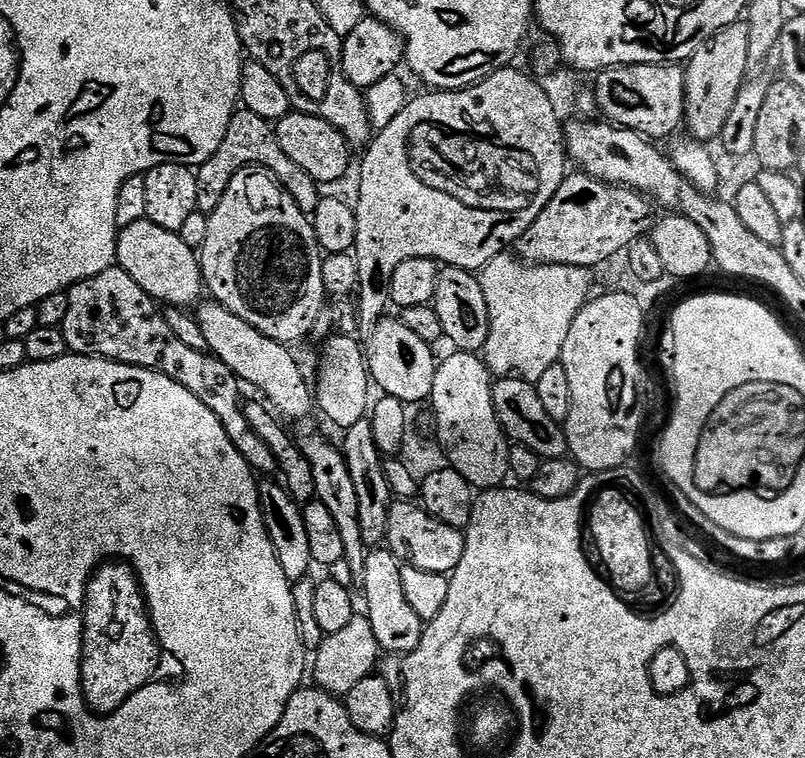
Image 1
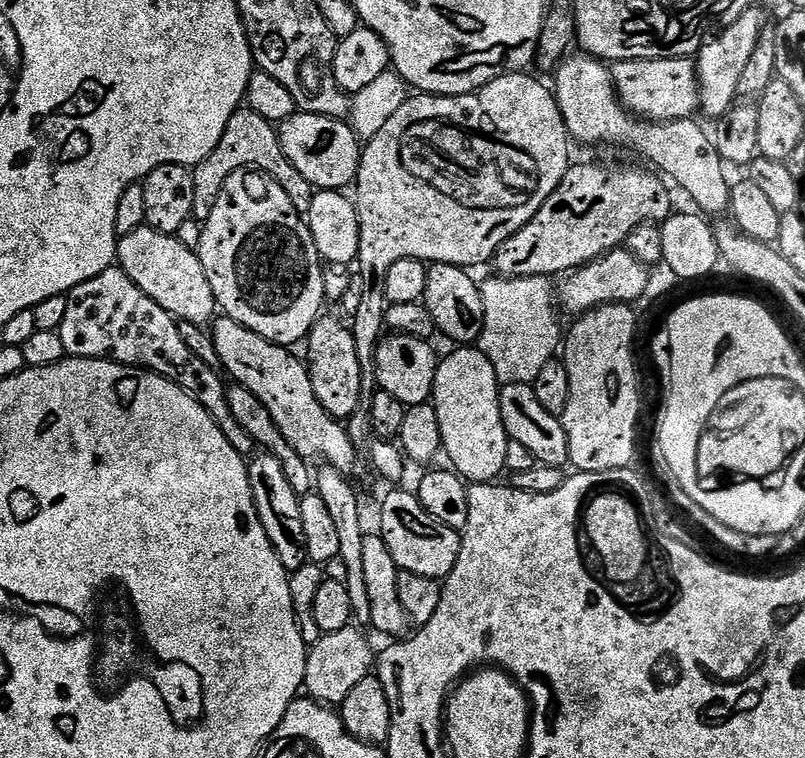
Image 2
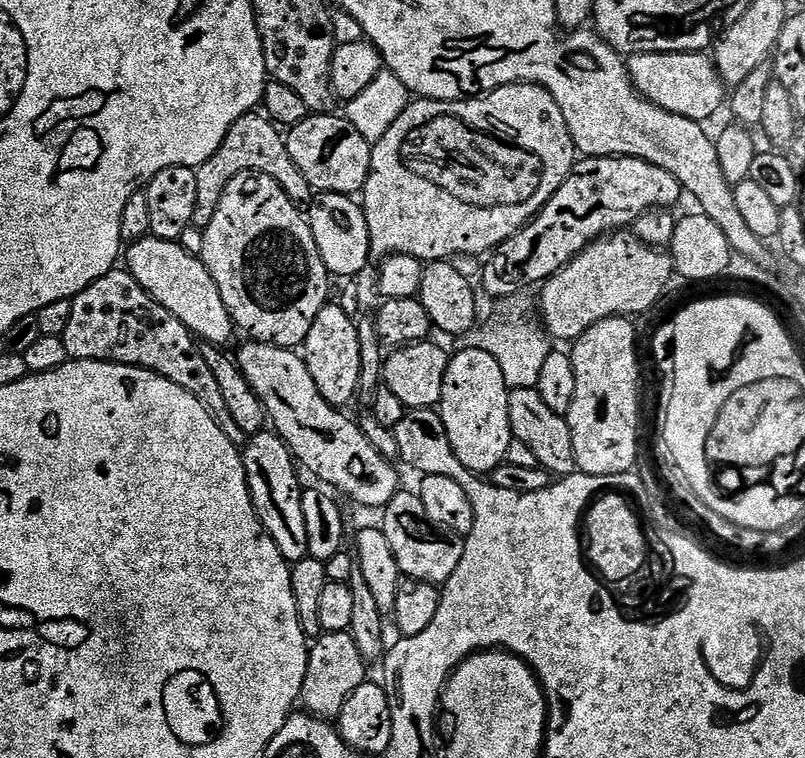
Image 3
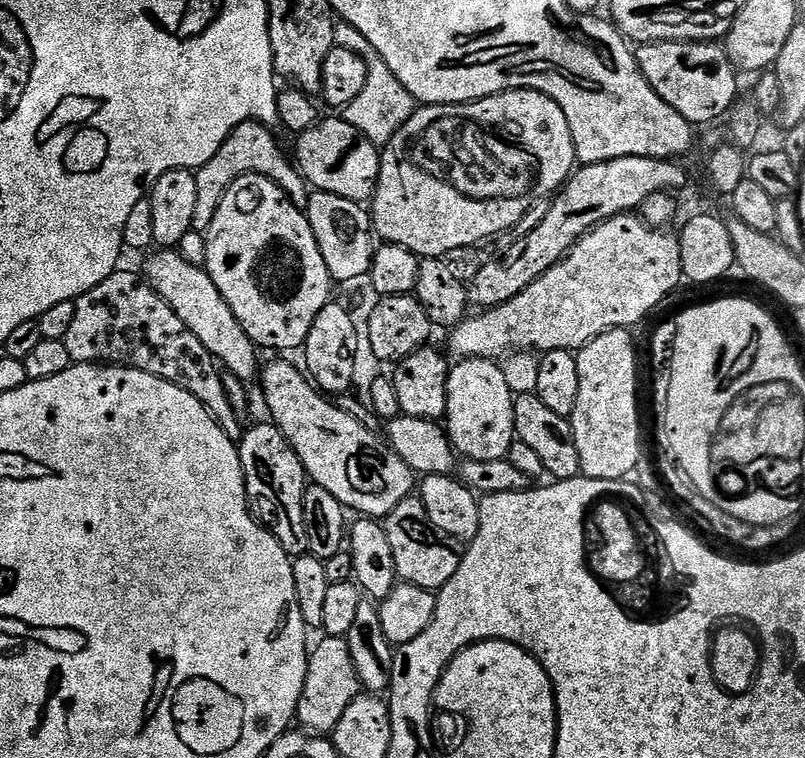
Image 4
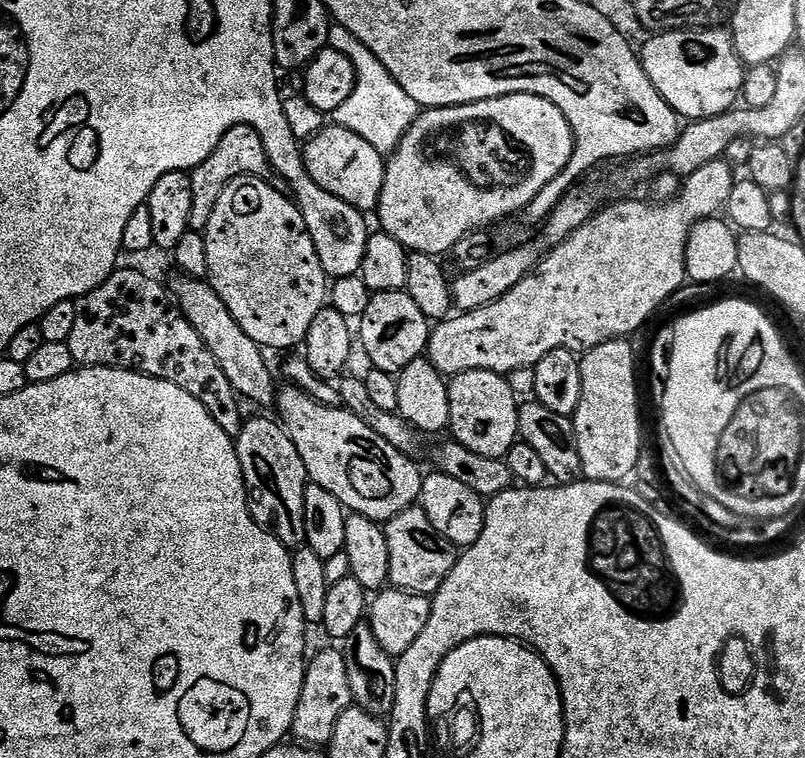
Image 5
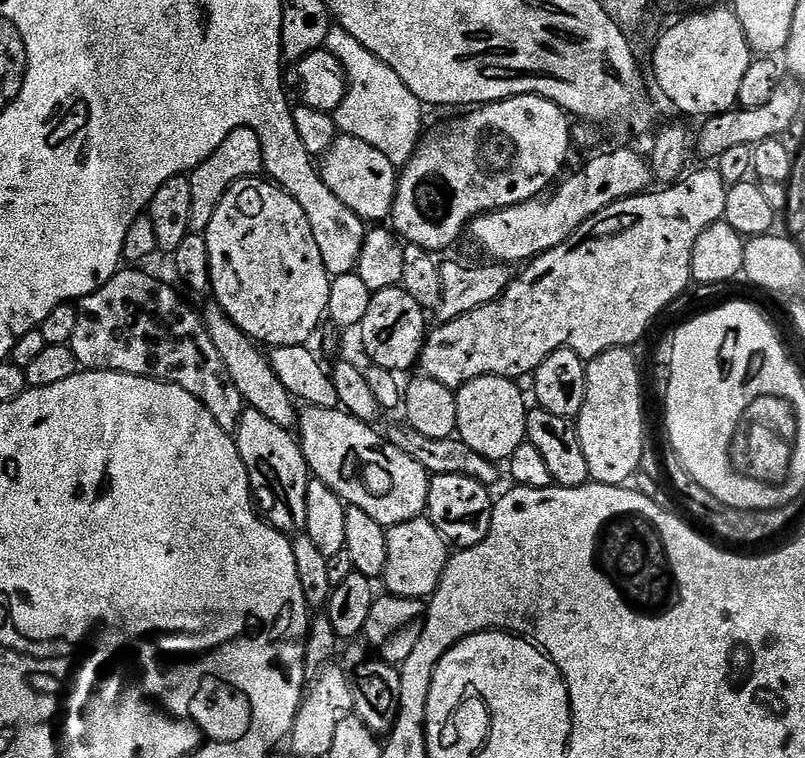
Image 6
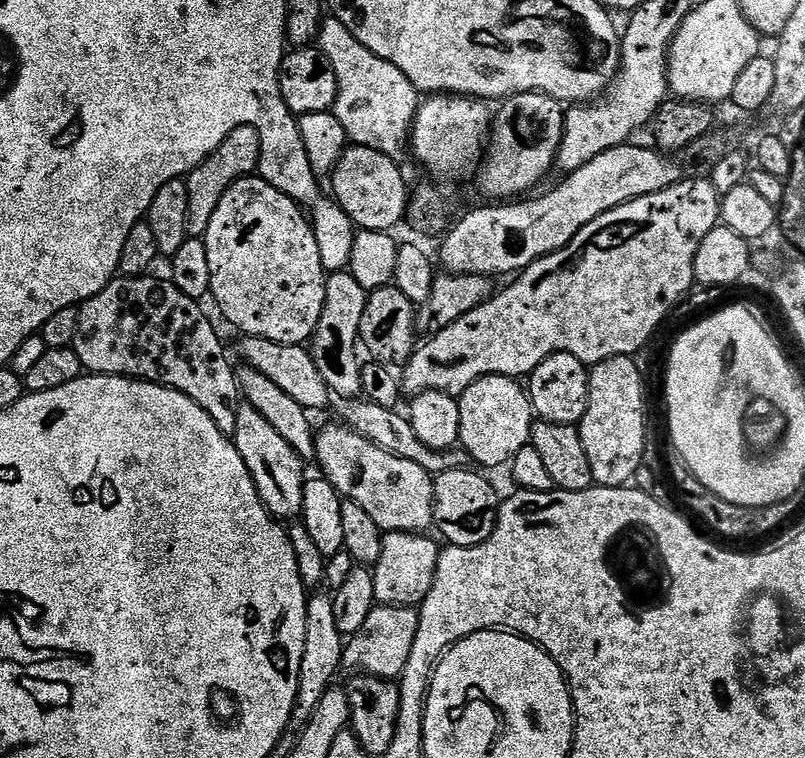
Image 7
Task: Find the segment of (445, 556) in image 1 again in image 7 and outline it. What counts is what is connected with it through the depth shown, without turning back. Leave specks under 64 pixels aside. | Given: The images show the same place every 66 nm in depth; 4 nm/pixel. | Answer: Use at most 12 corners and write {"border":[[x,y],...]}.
{"border":[[385,532],[376,602],[416,608],[434,586],[441,545]]}

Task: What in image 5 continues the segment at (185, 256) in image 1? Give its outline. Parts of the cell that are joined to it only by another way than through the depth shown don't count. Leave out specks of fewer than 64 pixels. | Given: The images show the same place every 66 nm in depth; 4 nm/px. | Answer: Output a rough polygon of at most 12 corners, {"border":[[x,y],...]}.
{"border":[[181,275],[174,299],[236,395],[271,409],[265,349],[207,279]]}

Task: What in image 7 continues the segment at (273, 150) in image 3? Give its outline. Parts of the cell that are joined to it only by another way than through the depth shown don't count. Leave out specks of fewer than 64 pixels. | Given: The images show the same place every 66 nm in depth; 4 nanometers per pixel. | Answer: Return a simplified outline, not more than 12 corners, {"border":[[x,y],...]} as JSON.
{"border":[[235,128],[188,173],[189,237],[228,187],[261,167],[260,135]]}

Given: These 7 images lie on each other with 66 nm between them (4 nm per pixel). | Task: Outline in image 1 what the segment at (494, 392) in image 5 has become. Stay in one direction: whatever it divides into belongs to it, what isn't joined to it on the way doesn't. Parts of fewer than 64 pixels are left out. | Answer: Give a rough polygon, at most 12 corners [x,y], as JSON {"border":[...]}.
{"border":[[475,352],[439,361],[435,439],[473,489],[509,479],[494,377]]}

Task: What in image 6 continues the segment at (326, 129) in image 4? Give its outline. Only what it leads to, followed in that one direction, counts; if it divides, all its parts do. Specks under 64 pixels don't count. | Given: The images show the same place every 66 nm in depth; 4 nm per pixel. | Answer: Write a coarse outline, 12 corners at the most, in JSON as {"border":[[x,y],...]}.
{"border":[[337,135],[320,177],[365,222],[392,215],[398,168]]}

